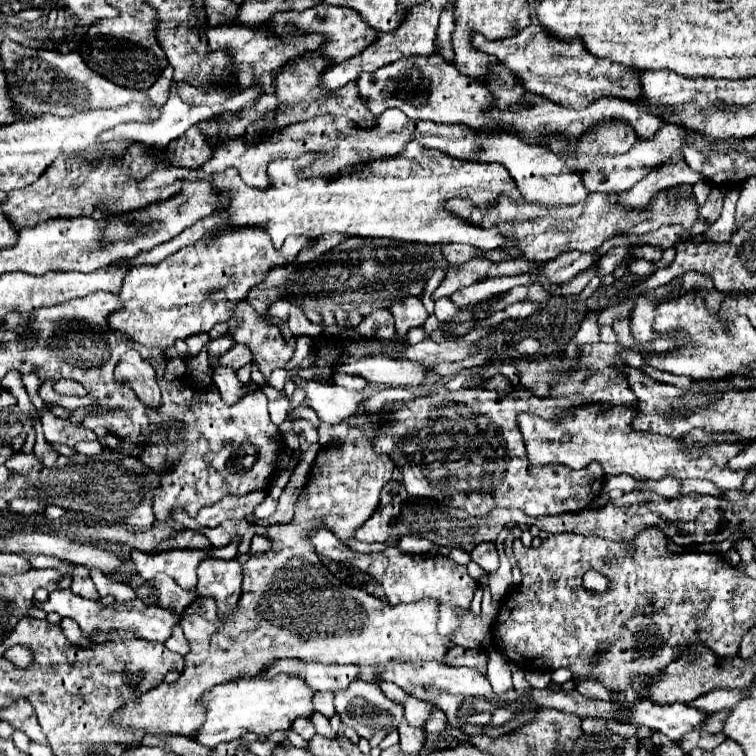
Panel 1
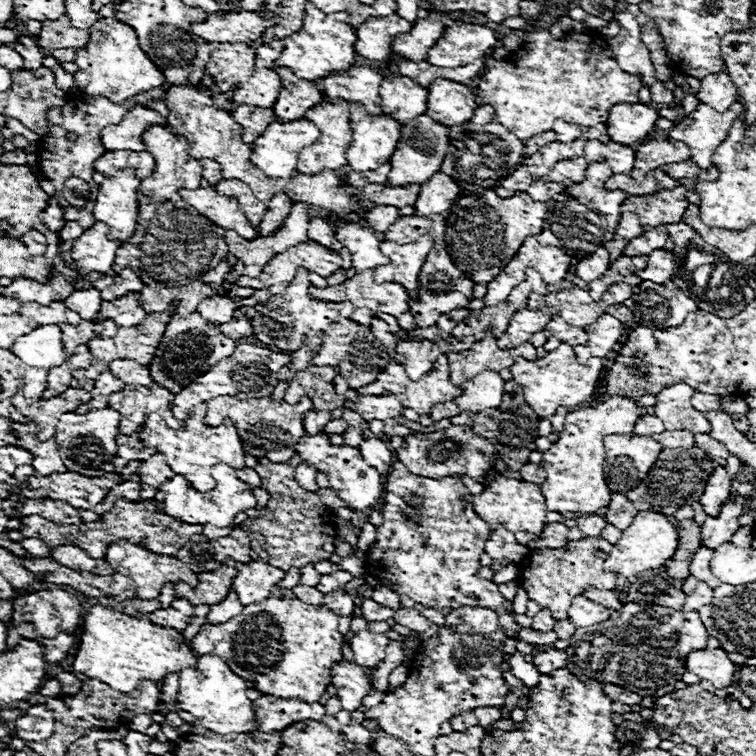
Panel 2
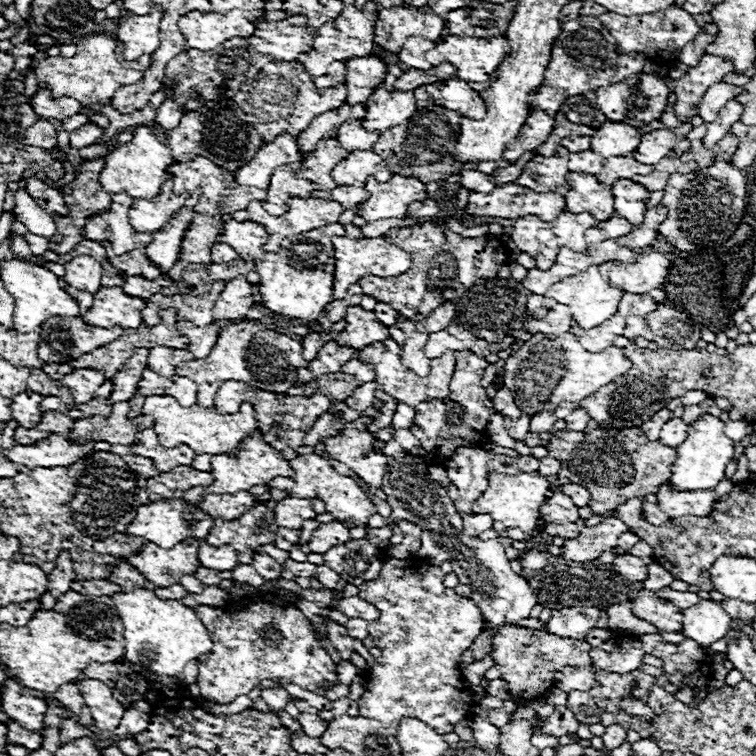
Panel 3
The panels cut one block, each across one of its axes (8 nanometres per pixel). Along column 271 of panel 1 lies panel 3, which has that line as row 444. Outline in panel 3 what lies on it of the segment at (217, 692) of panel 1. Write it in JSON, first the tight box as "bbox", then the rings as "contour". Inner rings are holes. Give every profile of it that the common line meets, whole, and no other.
{"bbox":[670,414,734,490],"contour":[[[702,414],[696,422],[690,424],[688,438],[676,448],[676,462],[672,464],[670,482],[680,490],[710,490],[720,480],[724,480],[724,468],[732,460],[734,442],[724,434],[724,422],[716,416]]]}

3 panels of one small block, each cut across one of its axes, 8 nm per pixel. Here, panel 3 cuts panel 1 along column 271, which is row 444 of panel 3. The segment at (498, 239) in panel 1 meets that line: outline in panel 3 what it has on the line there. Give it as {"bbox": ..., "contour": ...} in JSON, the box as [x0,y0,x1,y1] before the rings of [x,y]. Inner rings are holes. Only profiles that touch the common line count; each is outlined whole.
{"bbox":[142,396,258,456],"contour":[[[148,396],[144,400],[142,414],[152,416],[154,430],[162,446],[172,448],[178,444],[188,444],[196,454],[212,454],[212,456],[236,450],[238,442],[244,436],[250,436],[250,432],[254,432],[258,424],[254,418],[254,408],[248,402],[244,402],[236,414],[222,416],[218,414],[216,408],[202,408],[202,406],[184,408],[172,396]]]}

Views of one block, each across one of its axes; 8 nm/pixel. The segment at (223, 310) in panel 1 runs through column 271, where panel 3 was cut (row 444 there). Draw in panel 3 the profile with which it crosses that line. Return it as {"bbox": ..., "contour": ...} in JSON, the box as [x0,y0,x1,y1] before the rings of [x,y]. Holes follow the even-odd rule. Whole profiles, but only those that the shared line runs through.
{"bbox":[204,432,296,494],"contour":[[[252,432],[250,436],[246,436],[238,448],[238,452],[234,456],[228,454],[218,454],[210,460],[212,464],[212,474],[214,474],[214,484],[204,488],[204,494],[236,494],[240,490],[250,490],[256,484],[266,484],[276,476],[284,476],[284,478],[292,478],[296,472],[290,468],[288,460],[282,456],[282,450],[272,448],[270,444],[266,444],[260,436],[260,432]]]}

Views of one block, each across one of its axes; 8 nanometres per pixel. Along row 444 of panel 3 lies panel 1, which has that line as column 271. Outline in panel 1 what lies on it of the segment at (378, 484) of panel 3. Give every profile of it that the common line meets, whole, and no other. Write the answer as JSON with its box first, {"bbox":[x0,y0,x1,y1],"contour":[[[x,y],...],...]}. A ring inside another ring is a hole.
{"bbox":[228,302,294,380],"contour":[[[240,302],[240,306],[236,306],[236,316],[228,320],[228,328],[228,334],[232,334],[236,342],[242,342],[252,350],[254,360],[266,380],[272,370],[284,368],[293,356],[294,350],[280,328],[266,324],[264,316],[256,314],[250,302]]]}

